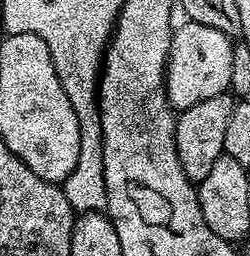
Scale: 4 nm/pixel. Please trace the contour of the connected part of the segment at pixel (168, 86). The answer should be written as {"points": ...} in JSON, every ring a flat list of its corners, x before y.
{"points":[[194,20,185,22,173,33,169,65,165,68,165,92,175,110,184,110,207,98,226,95,230,91,231,60,234,41,215,26,205,26]]}

